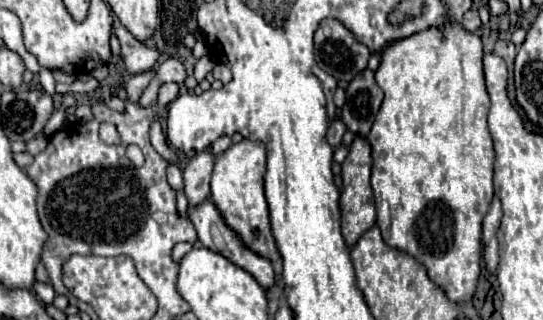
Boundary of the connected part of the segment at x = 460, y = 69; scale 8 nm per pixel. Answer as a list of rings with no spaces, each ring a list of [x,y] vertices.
[[[453,24],[453,28],[429,28],[429,32],[417,32],[413,36],[395,40],[381,50],[381,64],[375,72],[375,80],[381,86],[381,90],[385,92],[383,104],[381,104],[379,114],[375,116],[373,128],[369,132],[371,156],[373,156],[371,186],[373,186],[373,198],[375,198],[375,206],[377,206],[377,222],[379,222],[383,240],[393,248],[401,248],[401,250],[413,254],[421,264],[425,264],[429,278],[445,288],[449,300],[455,300],[455,302],[469,300],[475,292],[479,272],[481,272],[481,220],[493,200],[495,152],[493,152],[493,138],[489,136],[489,128],[487,128],[489,94],[485,88],[485,76],[483,76],[483,42],[477,34],[465,30],[463,24]]]

